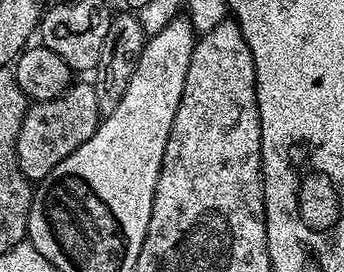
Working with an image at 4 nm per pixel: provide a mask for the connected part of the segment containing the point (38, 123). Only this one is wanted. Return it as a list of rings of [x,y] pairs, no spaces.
[[[77,80],[58,99],[35,102],[29,108],[28,113],[22,119],[22,127],[18,131],[18,143],[16,144],[16,154],[18,155],[18,167],[24,172],[29,182],[38,183],[50,171],[54,171],[56,165],[62,163],[76,149],[83,149],[87,141],[92,140],[92,136],[98,132],[102,114],[98,107],[98,95],[95,84]]]

